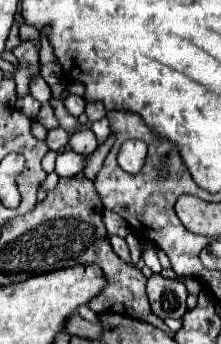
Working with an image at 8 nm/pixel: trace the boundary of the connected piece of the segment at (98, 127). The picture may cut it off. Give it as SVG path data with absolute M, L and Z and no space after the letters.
M103 118L103 120L99 120L99 122L93 122L93 132L95 132L95 136L97 136L97 142L103 144L103 142L109 138L109 134L111 134L107 118Z

